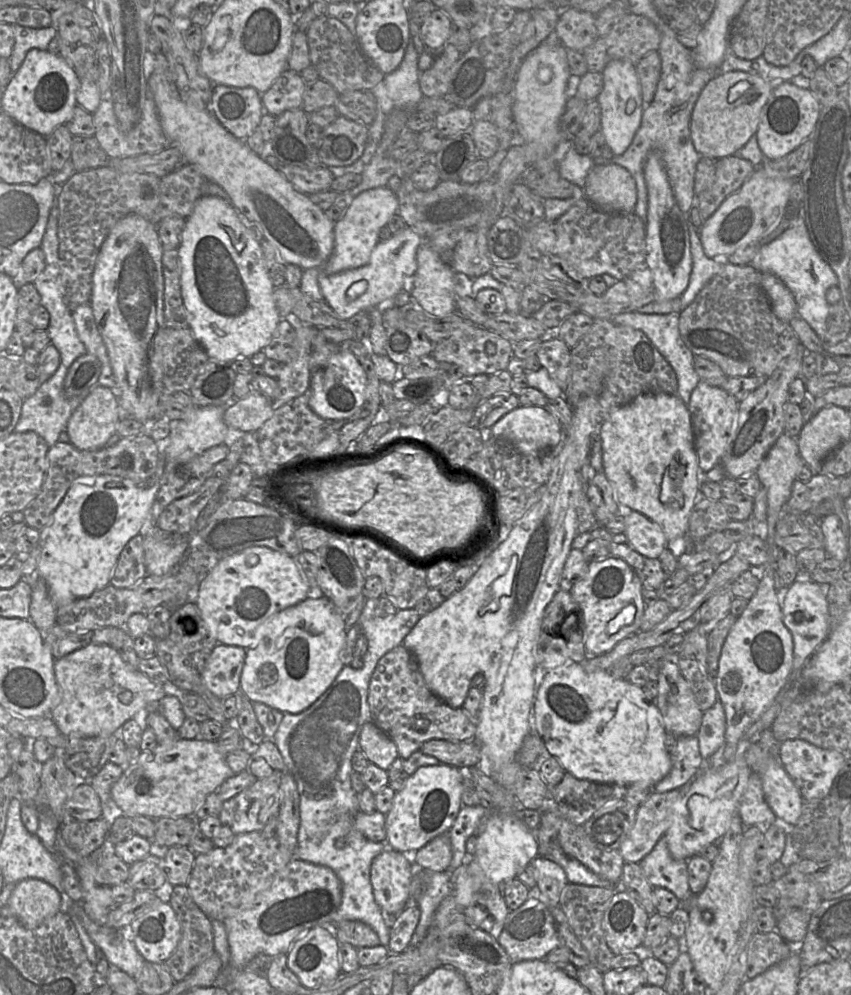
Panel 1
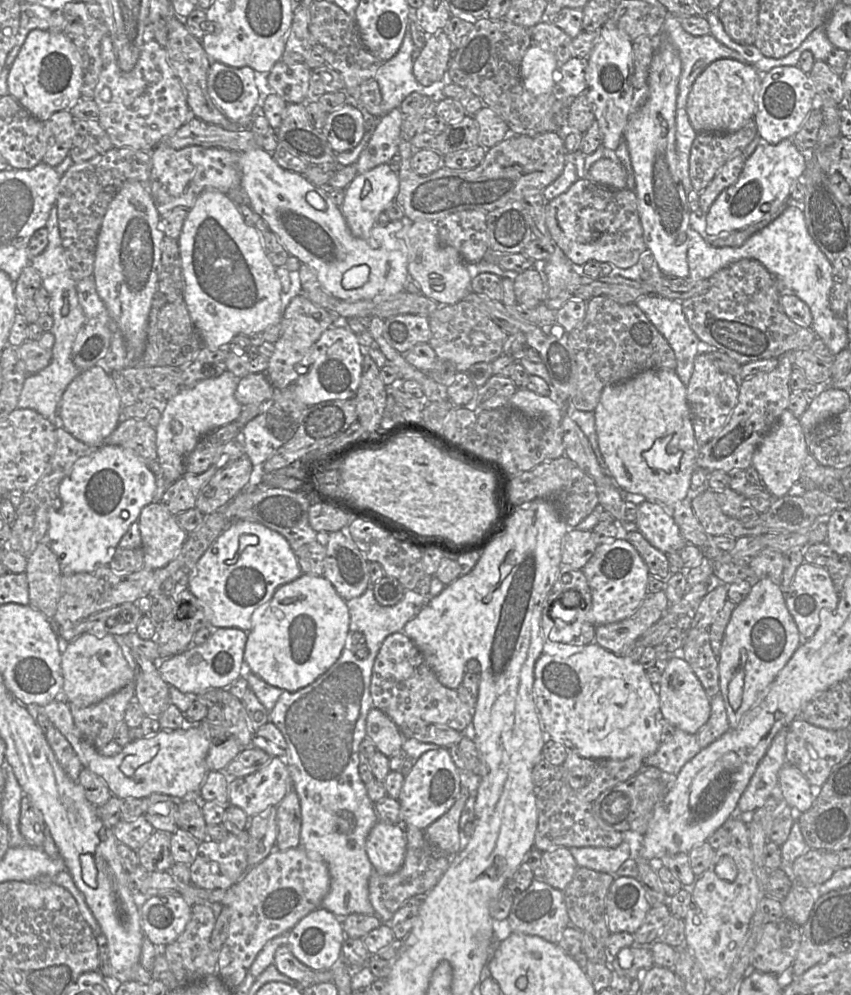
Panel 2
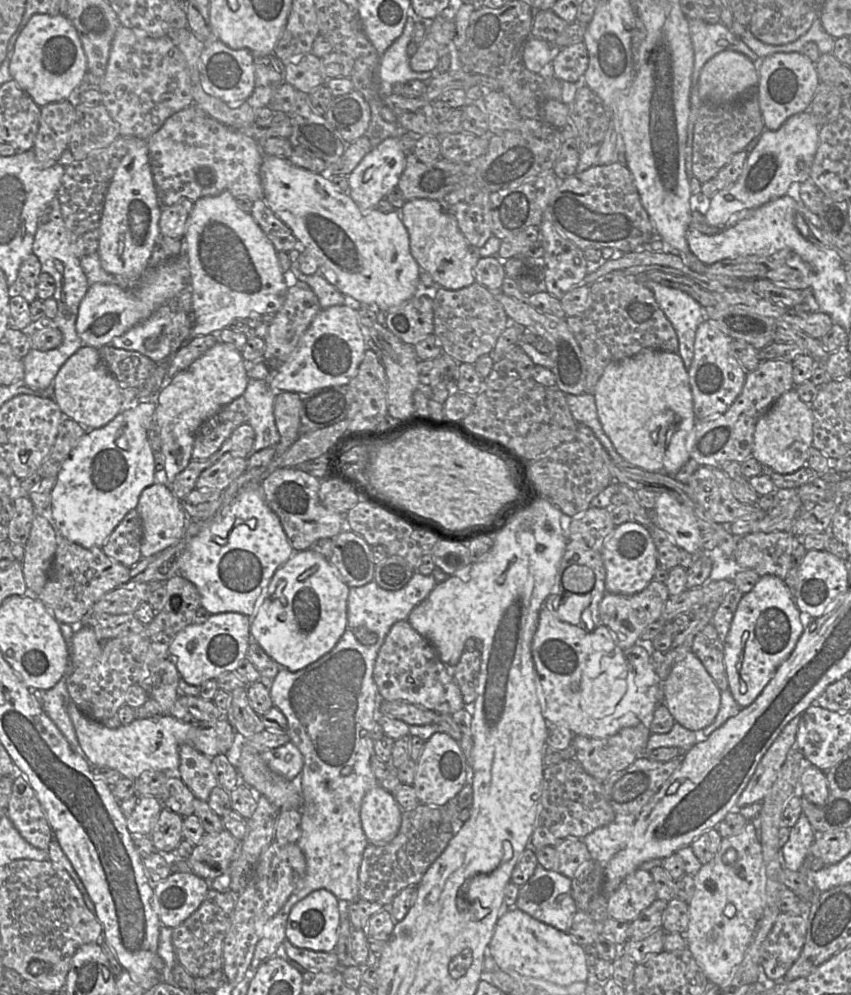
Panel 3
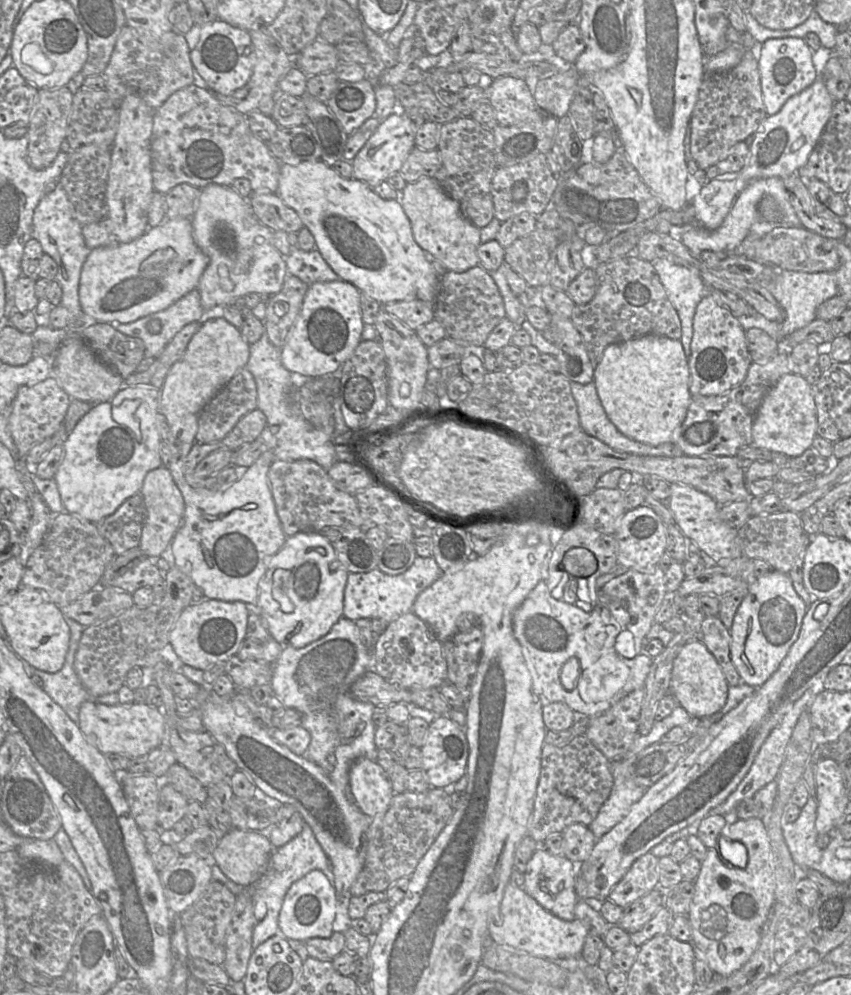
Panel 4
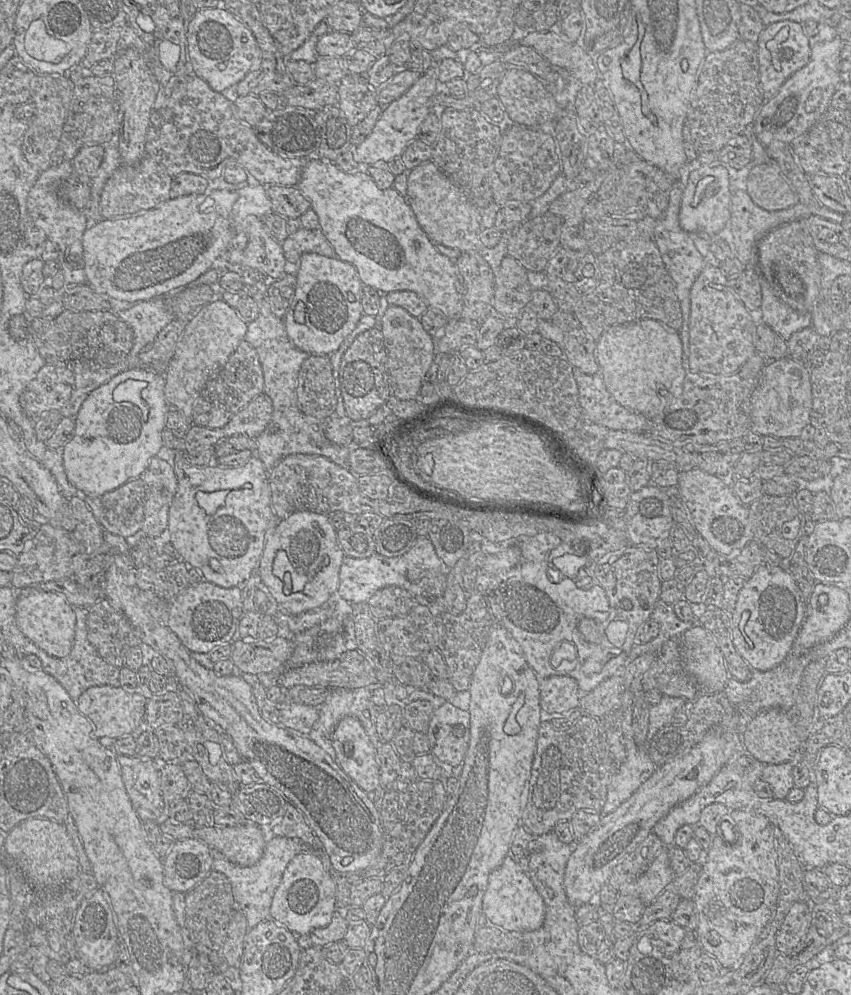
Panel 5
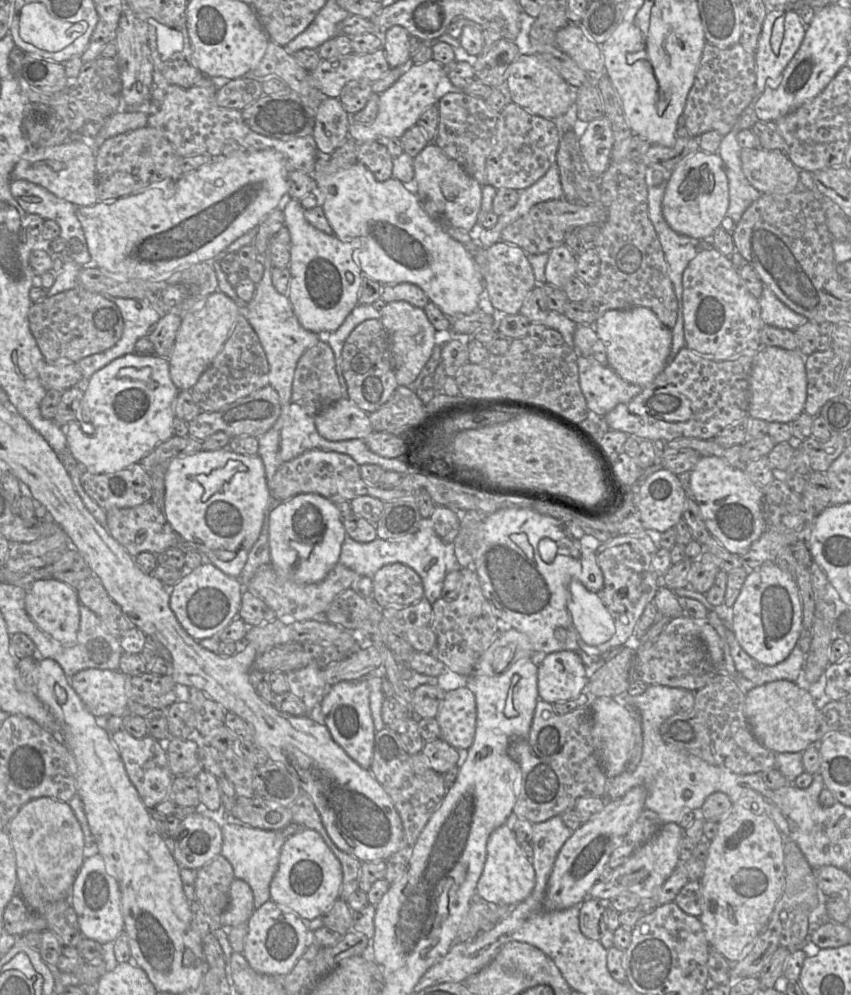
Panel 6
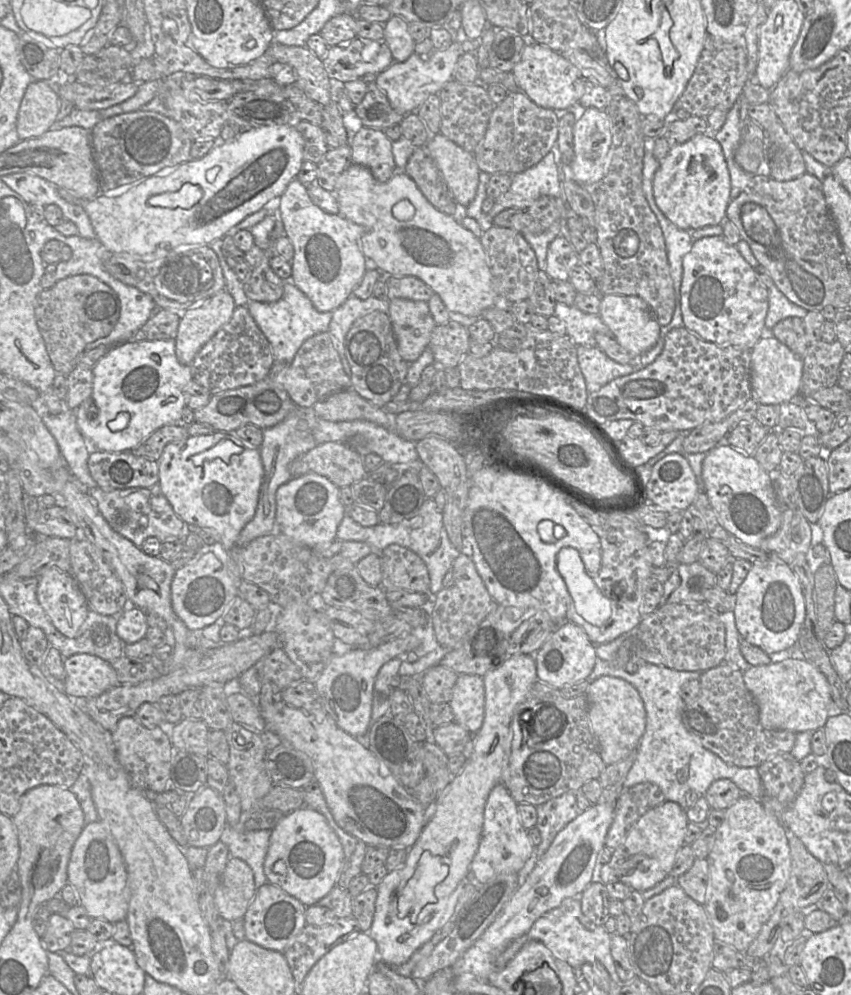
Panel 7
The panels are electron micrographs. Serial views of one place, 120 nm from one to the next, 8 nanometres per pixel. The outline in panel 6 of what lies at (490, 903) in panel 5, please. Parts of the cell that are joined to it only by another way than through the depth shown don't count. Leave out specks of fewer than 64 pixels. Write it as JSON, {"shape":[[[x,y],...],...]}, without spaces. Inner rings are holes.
{"shape":[[[513,811],[507,822],[495,829],[487,842],[487,857],[477,883],[479,896],[491,903],[515,906],[529,897],[535,886],[535,870],[523,847],[517,842],[514,824],[518,817]]]}

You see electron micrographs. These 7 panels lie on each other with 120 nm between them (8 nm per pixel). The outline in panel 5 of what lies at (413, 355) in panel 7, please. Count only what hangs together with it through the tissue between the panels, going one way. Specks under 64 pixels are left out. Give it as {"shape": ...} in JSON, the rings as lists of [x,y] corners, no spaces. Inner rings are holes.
{"shape":[[[394,305],[388,306],[377,326],[383,333],[387,347],[388,372],[393,395],[400,400],[415,399],[435,356],[434,337],[423,328],[419,318]]]}

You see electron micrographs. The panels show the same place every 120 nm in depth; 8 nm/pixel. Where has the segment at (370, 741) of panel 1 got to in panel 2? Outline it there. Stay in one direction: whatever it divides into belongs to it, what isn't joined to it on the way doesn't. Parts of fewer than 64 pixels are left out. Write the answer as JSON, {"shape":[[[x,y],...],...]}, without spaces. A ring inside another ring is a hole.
{"shape":[[[372,708],[368,713],[366,733],[374,742],[377,751],[389,758],[402,748],[405,741],[399,727],[378,708]]]}

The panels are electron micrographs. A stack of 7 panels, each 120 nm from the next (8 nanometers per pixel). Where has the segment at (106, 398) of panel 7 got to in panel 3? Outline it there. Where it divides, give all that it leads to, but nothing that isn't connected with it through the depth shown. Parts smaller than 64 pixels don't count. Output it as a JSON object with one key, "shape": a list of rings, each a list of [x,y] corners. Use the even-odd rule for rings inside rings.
{"shape":[[[140,402],[133,408],[120,411],[105,426],[85,432],[63,463],[51,494],[51,523],[59,537],[85,548],[103,547],[125,515],[137,509],[142,491],[155,483],[154,452],[147,439],[149,419],[154,417],[154,409],[153,402]]]}

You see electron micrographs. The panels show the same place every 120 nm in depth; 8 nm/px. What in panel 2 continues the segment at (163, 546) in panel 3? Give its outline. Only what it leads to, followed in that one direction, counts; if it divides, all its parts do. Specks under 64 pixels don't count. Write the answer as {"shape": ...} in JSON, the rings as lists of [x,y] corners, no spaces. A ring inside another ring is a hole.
{"shape":[[[162,502],[146,505],[138,518],[143,543],[144,567],[157,569],[172,561],[187,538],[176,516]]]}

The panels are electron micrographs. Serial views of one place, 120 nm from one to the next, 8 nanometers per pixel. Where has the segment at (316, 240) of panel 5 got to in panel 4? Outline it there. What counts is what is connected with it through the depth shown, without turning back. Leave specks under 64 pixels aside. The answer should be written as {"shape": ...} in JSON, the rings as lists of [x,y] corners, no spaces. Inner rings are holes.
{"shape":[[[290,244],[290,254],[284,261],[288,275],[298,277],[307,286],[315,282],[331,282],[338,279],[317,248],[304,251],[298,245]]]}

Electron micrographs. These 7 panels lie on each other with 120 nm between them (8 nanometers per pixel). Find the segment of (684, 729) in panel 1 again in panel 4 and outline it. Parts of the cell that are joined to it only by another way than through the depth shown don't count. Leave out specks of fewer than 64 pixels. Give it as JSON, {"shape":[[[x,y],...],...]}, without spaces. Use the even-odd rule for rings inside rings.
{"shape":[[[697,639],[683,646],[674,660],[670,682],[670,694],[678,705],[698,719],[711,716],[724,706],[728,687],[720,666],[703,642]]]}

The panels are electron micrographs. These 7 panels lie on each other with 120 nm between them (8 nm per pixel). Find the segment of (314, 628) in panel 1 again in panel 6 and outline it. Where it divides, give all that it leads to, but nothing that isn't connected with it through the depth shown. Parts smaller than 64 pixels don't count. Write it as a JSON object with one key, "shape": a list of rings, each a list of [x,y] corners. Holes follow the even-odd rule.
{"shape":[[[299,494],[288,501],[277,502],[269,514],[270,563],[280,577],[297,584],[312,584],[322,581],[339,563],[345,537],[346,531],[336,503],[319,494]]]}

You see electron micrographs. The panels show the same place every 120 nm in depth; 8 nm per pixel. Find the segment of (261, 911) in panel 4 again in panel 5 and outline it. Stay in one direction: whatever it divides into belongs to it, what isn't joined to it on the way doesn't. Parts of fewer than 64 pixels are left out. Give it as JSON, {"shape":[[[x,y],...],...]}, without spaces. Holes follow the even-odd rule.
{"shape":[[[269,836],[261,859],[252,866],[239,866],[229,862],[220,852],[213,851],[213,870],[223,873],[230,881],[236,904],[246,917],[249,929],[261,921],[271,918],[271,905],[284,871],[289,862],[307,848],[299,839]]]}

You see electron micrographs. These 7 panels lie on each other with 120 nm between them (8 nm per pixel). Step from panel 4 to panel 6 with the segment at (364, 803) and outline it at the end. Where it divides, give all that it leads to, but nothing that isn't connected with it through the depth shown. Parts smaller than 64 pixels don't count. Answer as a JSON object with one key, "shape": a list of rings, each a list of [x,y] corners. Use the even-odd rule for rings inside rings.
{"shape":[[[367,680],[341,681],[329,687],[319,706],[332,739],[358,763],[369,769],[372,764],[375,729],[370,711]]]}

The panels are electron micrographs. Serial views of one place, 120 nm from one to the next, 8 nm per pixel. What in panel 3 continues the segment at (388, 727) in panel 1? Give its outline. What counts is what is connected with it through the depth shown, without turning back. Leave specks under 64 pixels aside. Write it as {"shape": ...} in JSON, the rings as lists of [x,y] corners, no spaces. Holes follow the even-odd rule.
{"shape":[[[401,620],[390,629],[378,653],[374,681],[381,700],[404,700],[437,714],[454,714],[465,704],[458,685],[431,643],[409,623]]]}

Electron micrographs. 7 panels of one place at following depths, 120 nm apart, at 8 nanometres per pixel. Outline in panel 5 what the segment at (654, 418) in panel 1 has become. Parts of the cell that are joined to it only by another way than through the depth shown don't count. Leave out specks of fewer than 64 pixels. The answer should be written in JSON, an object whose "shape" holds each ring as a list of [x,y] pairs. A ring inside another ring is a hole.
{"shape":[[[642,319],[614,325],[596,342],[599,373],[609,393],[624,408],[654,417],[677,395],[686,375],[683,348],[680,334],[666,324]]]}

